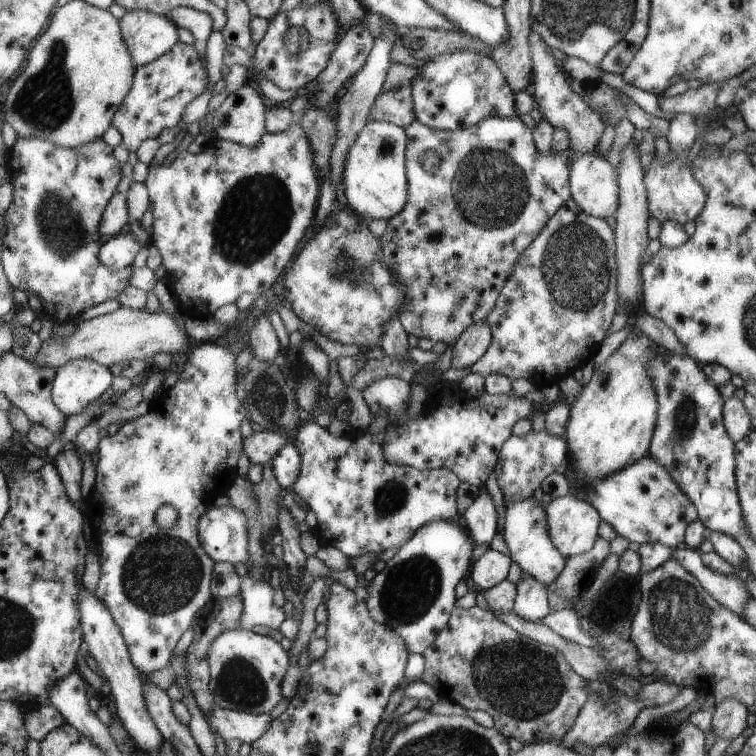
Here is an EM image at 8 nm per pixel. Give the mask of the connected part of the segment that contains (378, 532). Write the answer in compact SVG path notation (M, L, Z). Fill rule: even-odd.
M305 422L297 426L291 441L300 453L300 470L290 488L291 493L299 495L315 513L316 525L312 531L321 545L333 546L350 559L367 552L381 553L389 547L398 548L425 523L455 517L455 490L459 486L456 473L446 468L421 470L389 463L383 456L384 431L373 434L356 432L337 438L315 422Z

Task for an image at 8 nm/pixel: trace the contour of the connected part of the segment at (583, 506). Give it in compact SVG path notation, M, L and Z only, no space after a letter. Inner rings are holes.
M571 491L562 497L551 499L544 507L544 513L548 535L556 549L565 558L589 550L596 542L600 515L588 501L573 496Z

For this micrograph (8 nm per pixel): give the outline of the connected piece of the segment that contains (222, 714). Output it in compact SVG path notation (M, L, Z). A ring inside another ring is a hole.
M219 706L211 709L204 719L209 725L209 730L225 742L235 739L249 745L259 739L272 722L269 713L253 714Z

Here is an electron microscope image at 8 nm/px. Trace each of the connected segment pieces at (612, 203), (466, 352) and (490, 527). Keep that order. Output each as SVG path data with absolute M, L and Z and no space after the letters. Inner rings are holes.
M591 154L571 156L569 164L570 197L589 216L605 218L613 215L618 207L618 172L611 166L606 157Z
M485 319L473 323L453 344L450 366L471 366L487 350L491 337L491 329Z
M479 491L472 503L462 512L464 526L478 545L489 543L496 533L495 506L487 491Z

